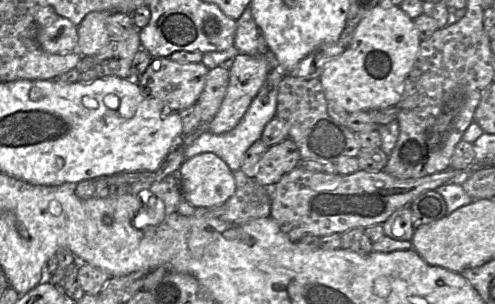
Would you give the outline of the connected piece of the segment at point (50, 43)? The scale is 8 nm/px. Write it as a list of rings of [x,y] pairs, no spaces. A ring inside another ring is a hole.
[[[58,17],[52,24],[40,27],[37,41],[50,54],[77,51],[78,28],[69,19]]]

